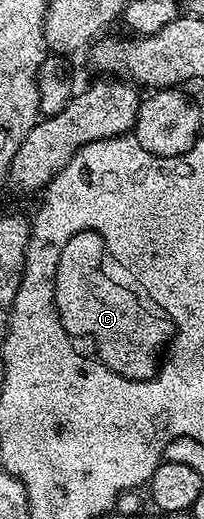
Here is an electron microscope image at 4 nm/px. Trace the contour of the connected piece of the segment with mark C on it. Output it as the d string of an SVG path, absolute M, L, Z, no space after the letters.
M82 231L70 238L69 244L62 248L62 255L56 267L56 311L69 336L78 340L80 337L90 338L94 342L97 352L95 355L101 364L128 380L148 380L154 377L159 369L161 353L175 335L175 328L167 316L163 314L152 316L146 313L139 300L126 287L106 274L101 264L107 252L104 240L96 232Z

